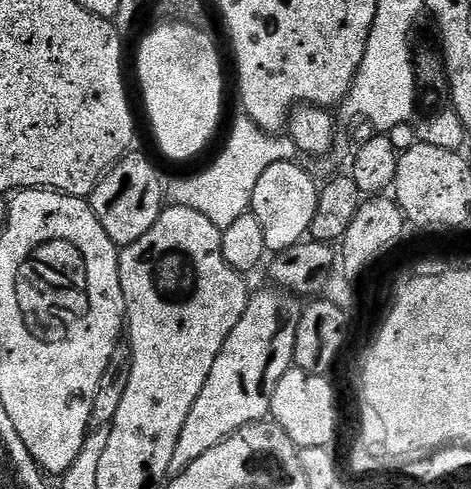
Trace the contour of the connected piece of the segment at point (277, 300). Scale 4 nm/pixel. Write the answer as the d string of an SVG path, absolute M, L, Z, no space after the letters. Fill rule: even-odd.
M281 291L258 292L251 295L244 314L240 314L240 322L228 334L228 342L224 342L224 350L216 354L216 362L212 365L212 371L208 373L208 382L204 382L204 390L200 390L200 398L192 406L192 414L188 414L184 422L184 430L180 430L180 442L176 442L176 450L172 453L170 463L171 473L183 472L200 454L212 450L224 438L236 434L244 426L248 426L257 420L265 420L271 415L270 399L276 384L284 377L286 371L292 368L294 362L294 343L296 342L297 319L292 315L286 316L286 300Z

